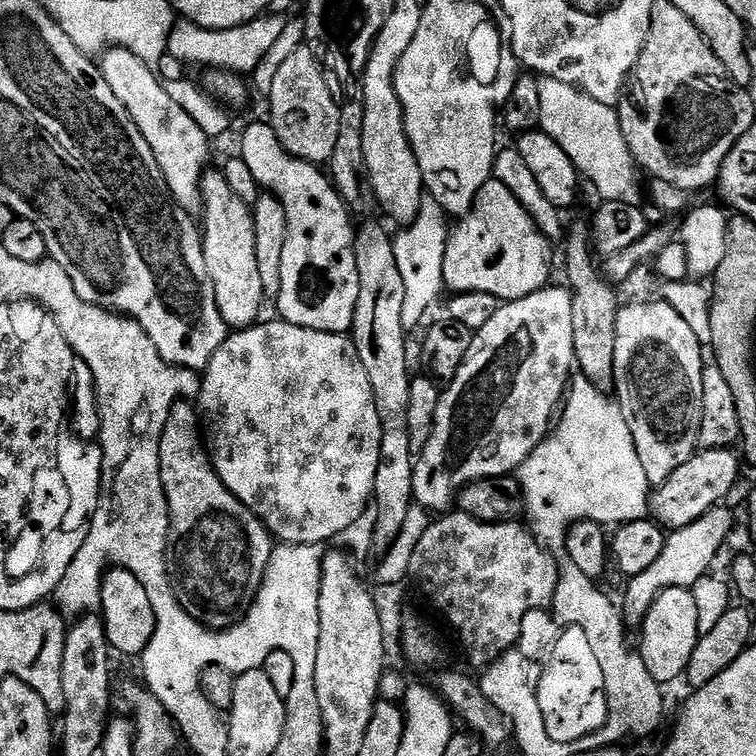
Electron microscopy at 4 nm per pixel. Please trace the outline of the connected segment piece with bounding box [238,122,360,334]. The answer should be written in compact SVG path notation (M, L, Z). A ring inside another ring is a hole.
M271 123L252 124L244 132L240 140L238 155L247 160L250 174L254 174L261 189L271 190L286 210L288 233L286 234L286 250L282 250L282 282L280 283L279 319L287 324L302 326L319 332L347 333L354 322L354 314L358 306L360 279L358 278L358 262L356 261L356 232L353 217L344 199L336 190L335 184L327 175L319 172L315 163L300 160L291 156L276 137Z

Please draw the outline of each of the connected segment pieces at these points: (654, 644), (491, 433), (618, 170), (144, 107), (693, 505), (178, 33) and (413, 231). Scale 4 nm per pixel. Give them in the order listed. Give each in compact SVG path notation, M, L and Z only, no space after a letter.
M668 588L658 598L646 614L644 623L639 629L640 645L638 651L644 660L646 670L657 682L676 680L685 675L690 662L690 654L694 654L694 646L701 638L700 607L694 598L691 588Z
M549 286L530 294L521 300L509 300L501 303L498 314L486 322L486 326L475 329L472 345L453 380L447 381L446 387L441 391L438 410L434 418L434 426L430 434L430 442L418 453L414 460L414 490L412 495L415 503L425 510L432 508L447 509L448 503L457 499L460 489L473 484L476 480L492 480L496 476L506 476L515 473L526 462L526 458L537 446L541 444L550 431L554 420L554 413L561 407L566 396L566 389L570 384L570 377L574 372L574 306L572 305L572 292L567 287L555 288Z
M541 79L540 93L540 128L547 136L554 138L554 142L558 142L558 146L562 146L566 154L570 154L570 162L574 162L576 171L587 183L589 180L596 187L599 199L640 204L641 173L630 154L630 146L626 146L617 109L611 104L603 104L590 98L575 84L567 84L561 80Z
M113 46L99 57L98 67L106 82L110 82L110 90L114 90L118 102L126 106L142 138L146 138L176 203L187 212L199 213L204 207L204 199L200 197L200 177L209 167L210 137L175 102L175 98L167 93L160 76L152 72L140 56L135 56L126 48Z
M705 448L697 451L691 456L666 482L655 485L650 492L650 512L653 517L665 529L675 530L682 526L688 526L717 507L732 492L736 479L740 476L740 464L742 460L739 455L735 456L732 448Z
M265 14L249 24L233 28L203 28L183 18L177 19L168 39L168 54L183 60L188 66L205 64L208 70L223 70L237 74L250 74L266 58L270 46L286 30L288 20L280 14Z
M425 198L415 220L399 231L395 233L392 245L394 258L398 258L398 274L402 274L402 286L406 286L406 302L402 302L402 326L412 330L420 323L425 323L424 315L439 302L440 295L441 300L445 295L444 259L450 235L450 217L436 200Z

